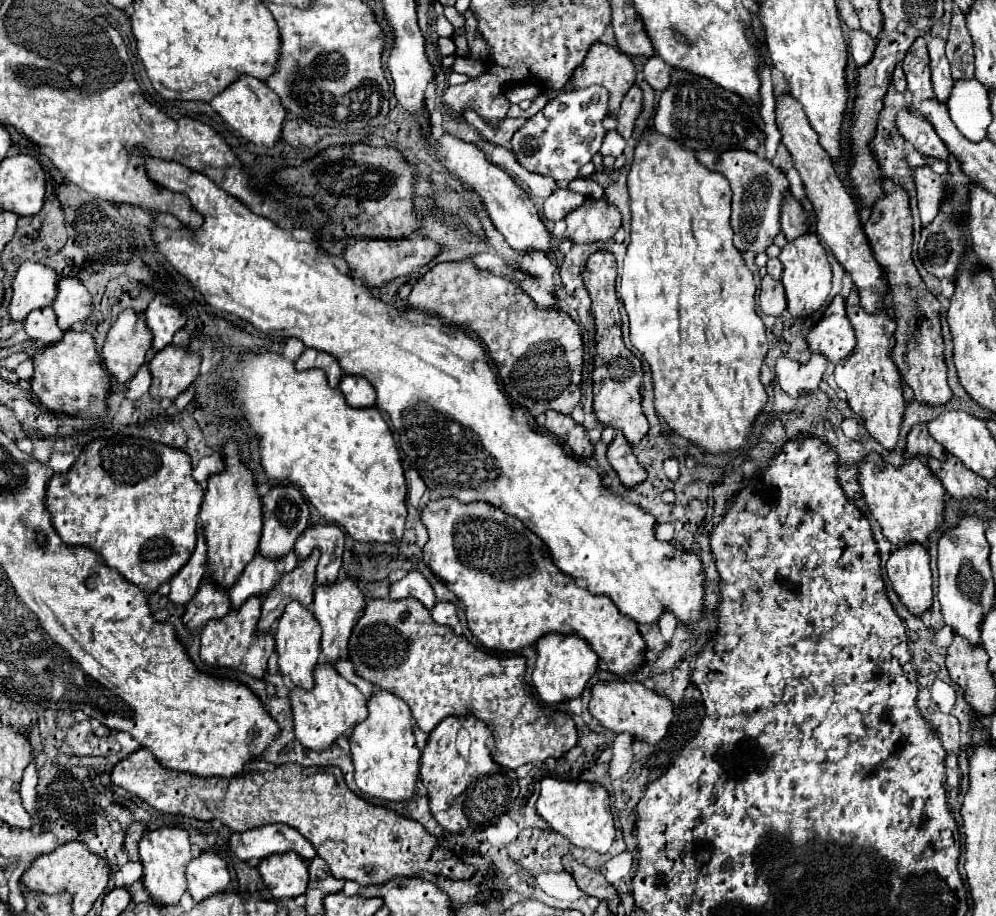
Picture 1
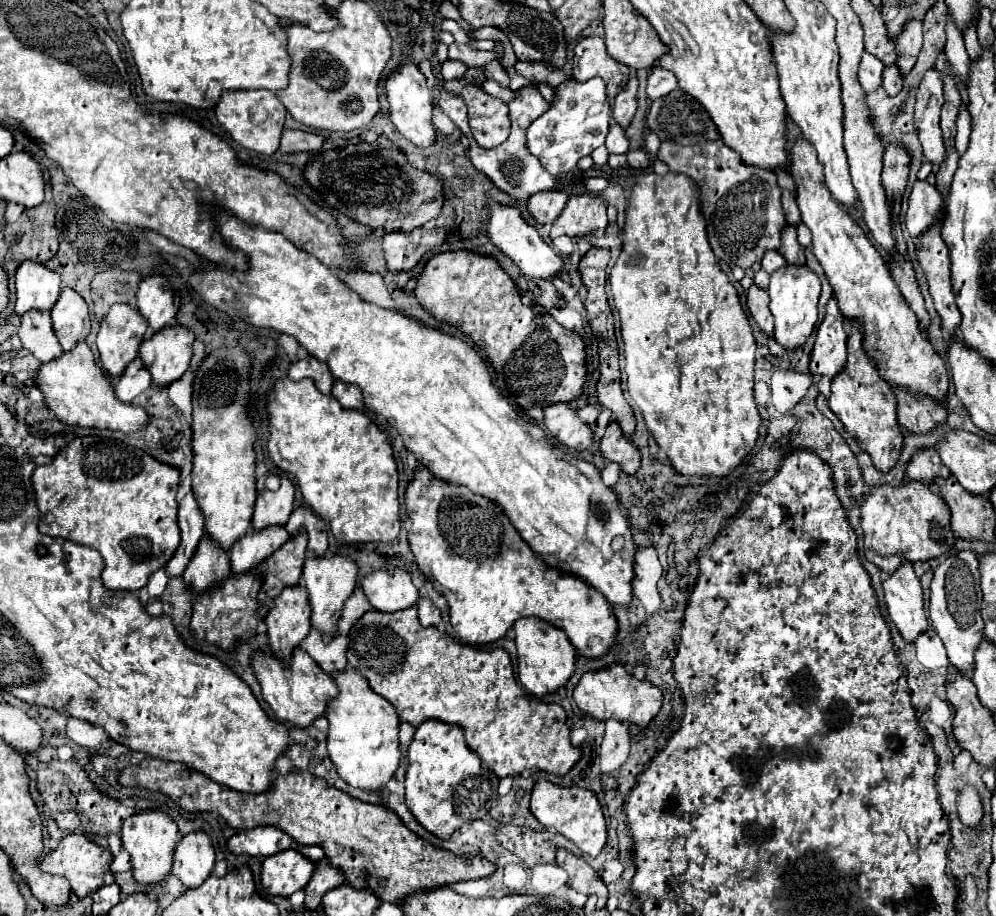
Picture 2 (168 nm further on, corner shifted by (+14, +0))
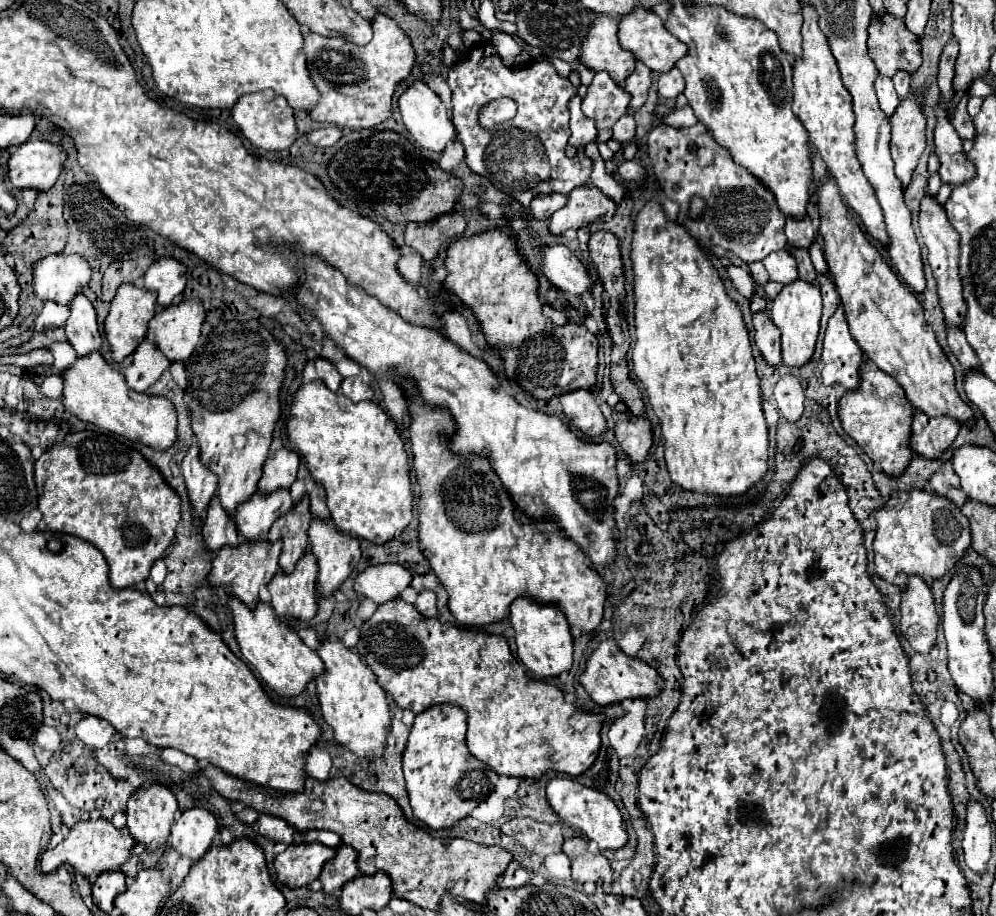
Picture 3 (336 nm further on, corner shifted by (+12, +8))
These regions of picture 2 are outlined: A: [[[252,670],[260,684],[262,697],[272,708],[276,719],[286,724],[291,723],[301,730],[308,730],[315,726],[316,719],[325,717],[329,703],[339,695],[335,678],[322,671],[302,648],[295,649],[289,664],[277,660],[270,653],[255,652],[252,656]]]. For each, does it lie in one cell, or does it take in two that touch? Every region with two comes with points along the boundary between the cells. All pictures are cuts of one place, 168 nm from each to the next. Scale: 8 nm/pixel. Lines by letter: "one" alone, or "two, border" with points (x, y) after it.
A: one

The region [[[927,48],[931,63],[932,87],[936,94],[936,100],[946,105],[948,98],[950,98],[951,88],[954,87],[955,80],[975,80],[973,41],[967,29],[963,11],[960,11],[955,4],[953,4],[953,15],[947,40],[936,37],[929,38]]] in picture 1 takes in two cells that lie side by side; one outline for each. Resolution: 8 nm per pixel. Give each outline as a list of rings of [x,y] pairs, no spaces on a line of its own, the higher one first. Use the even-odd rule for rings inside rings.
[[[955,4],[949,34],[945,40],[945,55],[955,80],[975,80],[973,41],[963,11]]]
[[[936,37],[929,38],[927,44],[931,63],[931,80],[936,100],[947,104],[955,79],[952,77],[949,61],[945,55],[945,40]]]

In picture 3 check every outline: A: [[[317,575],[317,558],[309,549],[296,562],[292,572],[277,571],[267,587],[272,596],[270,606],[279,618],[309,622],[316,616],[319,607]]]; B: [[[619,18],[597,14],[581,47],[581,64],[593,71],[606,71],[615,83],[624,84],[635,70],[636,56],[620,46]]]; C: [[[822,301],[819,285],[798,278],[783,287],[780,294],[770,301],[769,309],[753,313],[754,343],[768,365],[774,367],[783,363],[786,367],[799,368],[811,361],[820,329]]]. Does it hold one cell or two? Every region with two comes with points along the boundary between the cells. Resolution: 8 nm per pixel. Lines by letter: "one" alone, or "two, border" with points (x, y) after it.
A: one
B: one
C: two, border (768, 309), (768, 318), (780, 334), (782, 362)

